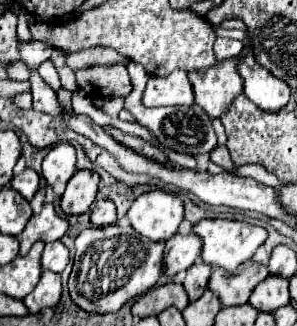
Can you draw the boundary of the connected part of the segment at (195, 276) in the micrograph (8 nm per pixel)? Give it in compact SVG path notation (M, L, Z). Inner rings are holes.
M196 261L188 271L186 271L186 279L184 279L184 289L190 297L190 301L196 301L208 287L208 279L210 279L212 267L204 261Z

